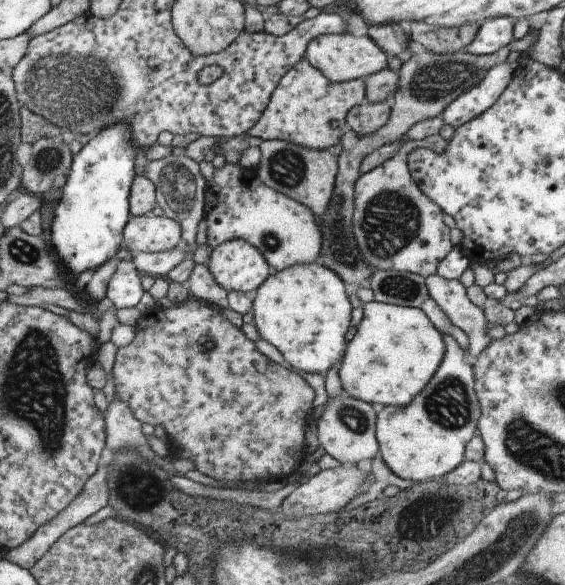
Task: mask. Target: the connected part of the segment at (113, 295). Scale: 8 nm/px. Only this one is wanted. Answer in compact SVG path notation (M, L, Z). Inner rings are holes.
M115 269L115 273L107 281L105 297L116 309L121 309L136 306L144 292L140 283L140 274L136 270L116 273Z

